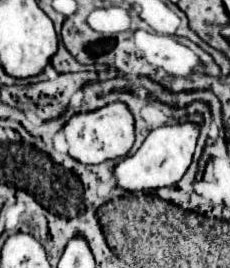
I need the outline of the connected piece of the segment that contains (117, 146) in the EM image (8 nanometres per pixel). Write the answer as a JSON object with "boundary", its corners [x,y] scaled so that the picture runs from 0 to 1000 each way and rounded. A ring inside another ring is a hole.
{"boundary":[[[496,381],[443,410],[383,418],[383,425],[330,425],[304,440],[304,455],[270,478],[287,500],[304,582],[330,590],[357,612],[435,612],[478,590],[548,582],[583,530],[583,440],[574,418],[530,381]]]}

